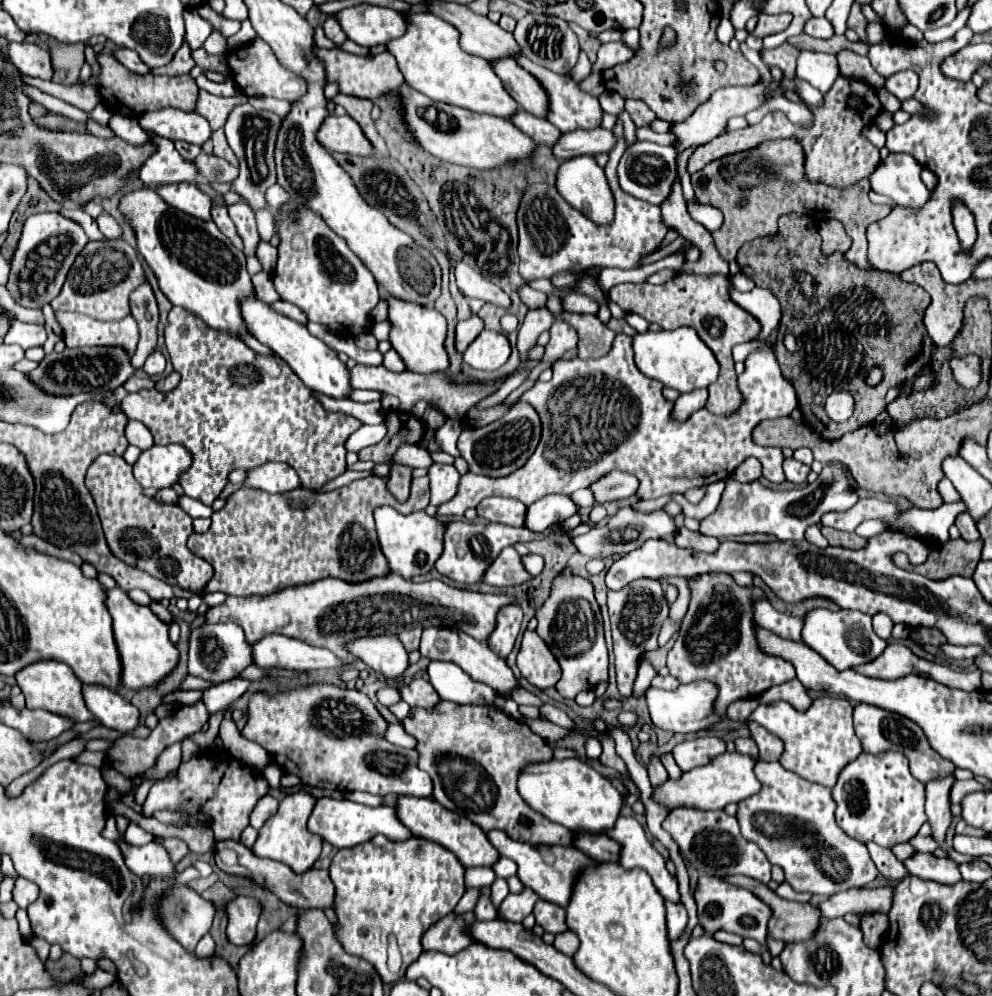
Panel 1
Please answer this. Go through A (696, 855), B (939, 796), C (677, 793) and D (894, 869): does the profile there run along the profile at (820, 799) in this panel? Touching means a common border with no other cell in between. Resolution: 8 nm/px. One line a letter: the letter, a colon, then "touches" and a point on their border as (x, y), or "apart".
A: touches (752, 842)
B: apart
C: touches (757, 780)
D: touches (871, 858)

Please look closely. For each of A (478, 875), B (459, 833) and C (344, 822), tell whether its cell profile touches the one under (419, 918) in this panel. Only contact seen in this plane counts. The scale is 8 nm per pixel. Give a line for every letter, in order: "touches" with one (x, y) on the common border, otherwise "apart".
A: touches (463, 879)
B: touches (442, 846)
C: touches (373, 837)

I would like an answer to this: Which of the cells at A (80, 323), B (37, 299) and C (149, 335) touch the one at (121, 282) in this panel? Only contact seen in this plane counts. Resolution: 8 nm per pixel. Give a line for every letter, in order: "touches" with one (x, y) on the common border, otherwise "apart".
A: touches (91, 316)
B: touches (67, 272)
C: touches (131, 293)

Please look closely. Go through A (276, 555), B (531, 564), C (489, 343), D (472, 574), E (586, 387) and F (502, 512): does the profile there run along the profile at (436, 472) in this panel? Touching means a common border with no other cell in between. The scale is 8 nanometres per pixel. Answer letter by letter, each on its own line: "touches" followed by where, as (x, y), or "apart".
A: touches (428, 489)
B: apart
C: apart
D: apart
E: touches (453, 495)
F: apart

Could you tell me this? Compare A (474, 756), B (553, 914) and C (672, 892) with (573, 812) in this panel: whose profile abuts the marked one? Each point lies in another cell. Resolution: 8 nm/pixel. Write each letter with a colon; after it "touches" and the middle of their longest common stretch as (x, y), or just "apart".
A: touches (531, 806)
B: apart
C: touches (615, 824)

